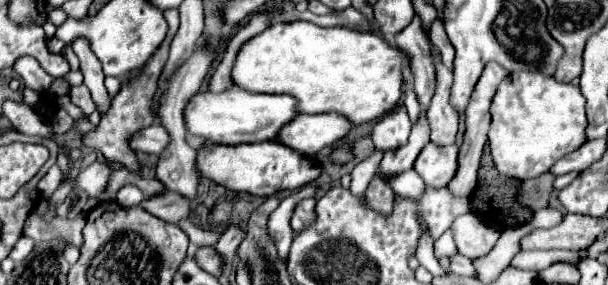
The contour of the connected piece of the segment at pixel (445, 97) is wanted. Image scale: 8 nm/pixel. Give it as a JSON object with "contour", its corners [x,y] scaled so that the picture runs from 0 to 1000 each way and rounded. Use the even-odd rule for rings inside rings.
{"contour":[[[712,168],[712,204],[715,204],[719,302],[715,302],[715,330],[702,386],[702,414],[709,442],[709,491],[715,505],[745,505],[748,470],[752,470],[752,435],[755,435],[755,400],[742,372],[745,260],[725,225],[724,186],[715,168]]]}

